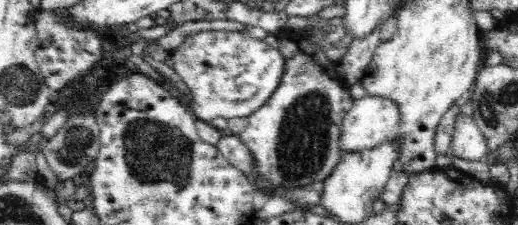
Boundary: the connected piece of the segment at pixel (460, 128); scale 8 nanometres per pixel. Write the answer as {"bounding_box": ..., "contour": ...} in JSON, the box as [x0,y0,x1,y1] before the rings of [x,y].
{"bounding_box":[451,113,488,161],"contour":[[[460,113],[454,119],[451,152],[455,157],[464,158],[466,161],[483,160],[488,153],[486,138],[470,116]]]}

